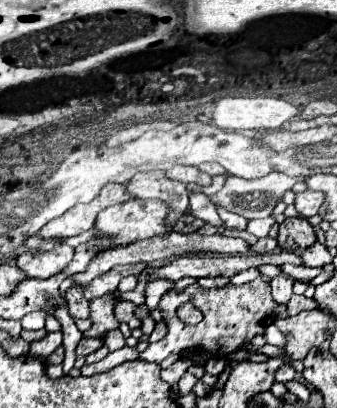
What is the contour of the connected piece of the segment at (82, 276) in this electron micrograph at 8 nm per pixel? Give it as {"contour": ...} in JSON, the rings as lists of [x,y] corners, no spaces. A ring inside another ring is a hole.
{"contour":[[[170,231],[166,235],[154,235],[150,239],[142,239],[142,241],[134,241],[130,245],[118,245],[118,247],[110,247],[106,251],[100,251],[88,265],[88,269],[84,273],[76,273],[72,275],[70,279],[74,283],[90,283],[92,279],[96,279],[98,275],[110,271],[112,267],[116,265],[130,265],[130,263],[150,263],[150,261],[166,261],[166,259],[172,259],[172,257],[178,257],[178,255],[188,255],[188,253],[222,253],[222,255],[236,255],[236,253],[250,253],[252,245],[248,245],[248,241],[240,239],[240,237],[226,237],[226,235],[212,235],[212,237],[206,237],[206,235],[200,235],[200,233],[176,233],[176,231]]]}

